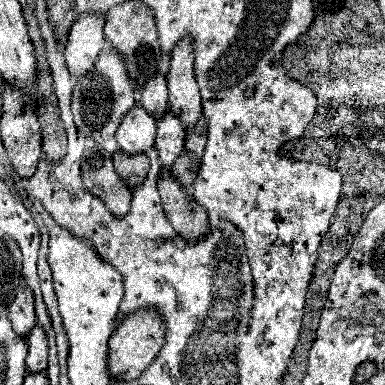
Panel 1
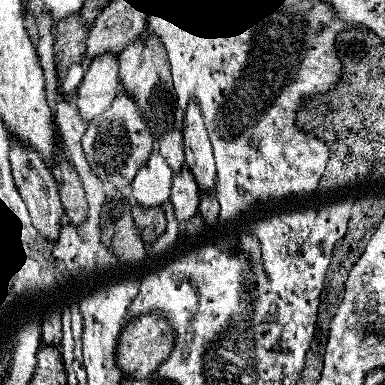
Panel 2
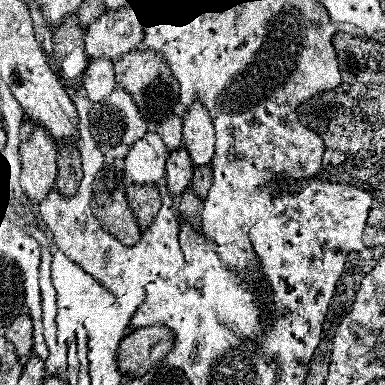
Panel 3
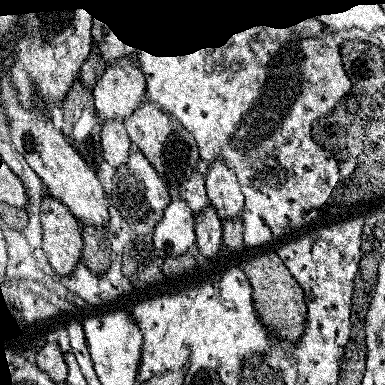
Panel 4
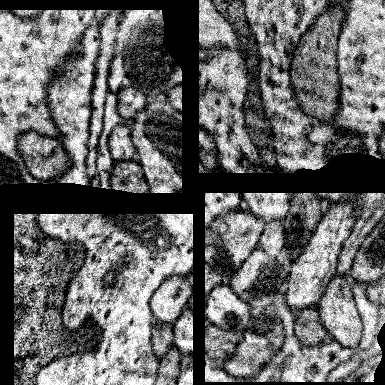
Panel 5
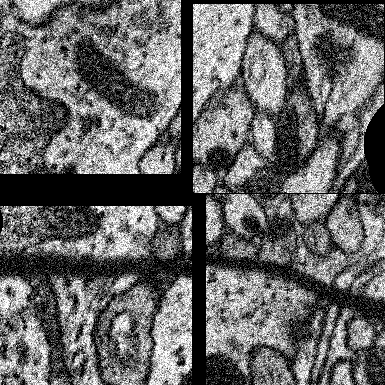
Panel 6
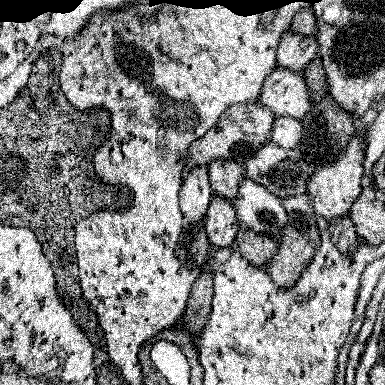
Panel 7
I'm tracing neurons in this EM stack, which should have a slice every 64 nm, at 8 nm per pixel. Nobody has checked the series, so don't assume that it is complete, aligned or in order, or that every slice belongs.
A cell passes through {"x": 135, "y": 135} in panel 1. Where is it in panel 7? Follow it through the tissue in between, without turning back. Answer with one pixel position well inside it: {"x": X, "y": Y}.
{"x": 257, "y": 209}

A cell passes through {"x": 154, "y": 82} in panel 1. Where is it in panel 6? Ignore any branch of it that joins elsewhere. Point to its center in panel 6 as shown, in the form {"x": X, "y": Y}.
{"x": 200, "y": 181}

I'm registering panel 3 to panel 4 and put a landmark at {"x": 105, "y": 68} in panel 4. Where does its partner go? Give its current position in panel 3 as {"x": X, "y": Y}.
{"x": 100, "y": 22}

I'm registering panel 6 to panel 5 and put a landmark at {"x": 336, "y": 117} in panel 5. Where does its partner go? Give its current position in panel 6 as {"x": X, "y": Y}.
{"x": 138, "y": 377}

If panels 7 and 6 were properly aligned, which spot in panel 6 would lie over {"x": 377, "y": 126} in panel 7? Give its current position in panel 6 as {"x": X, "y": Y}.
{"x": 342, "y": 151}

